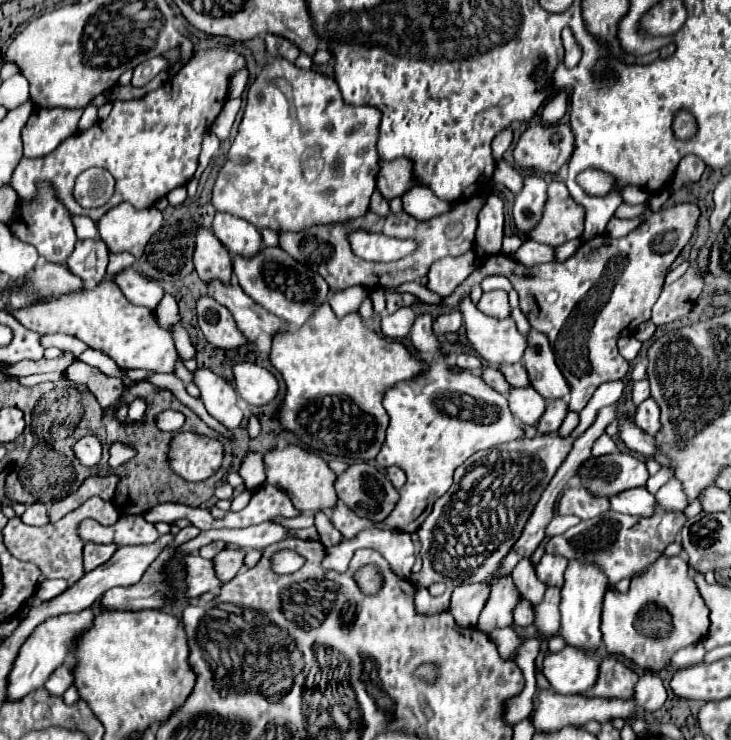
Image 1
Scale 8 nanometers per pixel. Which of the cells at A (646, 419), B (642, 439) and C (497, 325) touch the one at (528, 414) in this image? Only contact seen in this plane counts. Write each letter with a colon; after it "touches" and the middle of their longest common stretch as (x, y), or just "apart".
A: apart
B: apart
C: apart

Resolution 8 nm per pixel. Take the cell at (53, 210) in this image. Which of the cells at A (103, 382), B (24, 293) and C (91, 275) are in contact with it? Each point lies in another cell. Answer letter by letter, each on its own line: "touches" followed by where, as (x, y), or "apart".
A: apart
B: touches (52, 262)
C: touches (72, 251)

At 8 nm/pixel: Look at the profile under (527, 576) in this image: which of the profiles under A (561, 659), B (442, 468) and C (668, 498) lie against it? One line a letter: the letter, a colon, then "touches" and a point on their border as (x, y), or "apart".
A: apart
B: apart
C: apart

